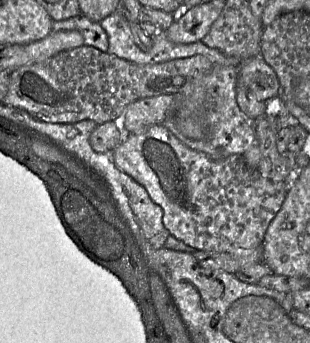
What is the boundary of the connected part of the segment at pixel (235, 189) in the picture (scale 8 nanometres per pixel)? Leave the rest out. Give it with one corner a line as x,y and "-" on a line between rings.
152,125
141,133
131,134
111,154
117,167
141,184
152,201
162,208
163,224
169,233
199,250
226,252
260,246
290,185
264,178
257,169
246,164
241,154
213,160
205,153
187,147
163,125

